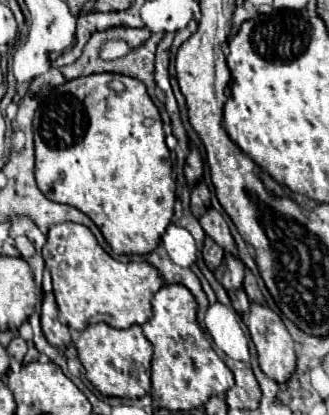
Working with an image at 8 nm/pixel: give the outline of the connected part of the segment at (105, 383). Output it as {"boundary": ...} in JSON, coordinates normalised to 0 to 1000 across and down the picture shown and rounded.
{"boundary":[[[283,781],[264,786],[234,824],[240,867],[264,896],[264,916],[313,949],[313,954],[386,954],[386,959],[429,959],[459,940],[459,858],[465,834],[441,814],[429,786],[398,786],[386,795],[356,795],[325,781]]]}

